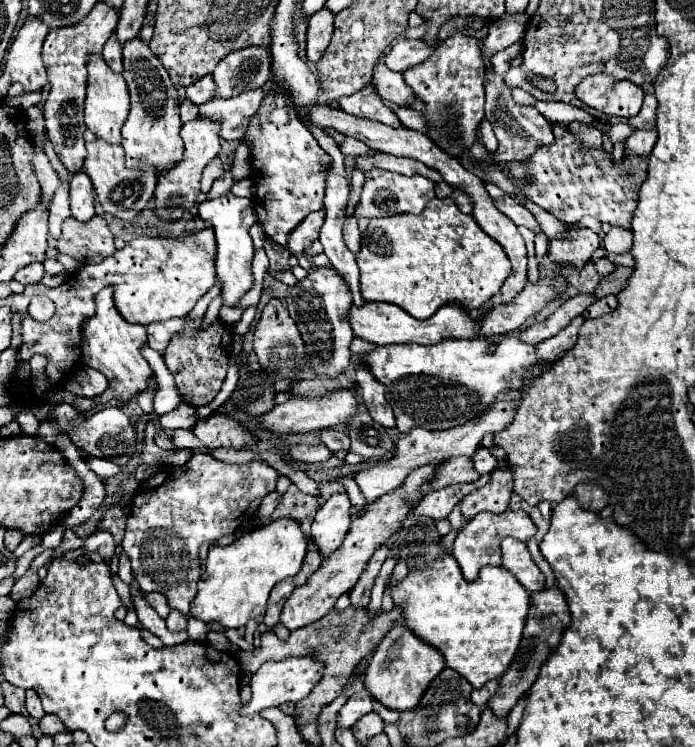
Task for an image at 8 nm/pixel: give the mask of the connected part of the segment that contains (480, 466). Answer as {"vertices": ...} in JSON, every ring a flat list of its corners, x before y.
{"vertices":[[479,448,479,450,475,452,475,456,473,456,473,464,475,464,475,470,477,470,479,474,493,472,493,470,495,470,495,466,497,466,495,458,489,454,489,450,487,450,487,448]]}

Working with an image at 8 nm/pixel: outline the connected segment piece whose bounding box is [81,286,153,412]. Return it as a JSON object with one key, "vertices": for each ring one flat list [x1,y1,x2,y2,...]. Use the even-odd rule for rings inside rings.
{"vertices":[[105,286,95,296,95,316,87,318,83,322,83,332,81,332,81,364,95,368,103,374,107,374,109,388,104,393,95,397,95,412,109,404,113,398,119,400,129,400,133,394,139,394,141,390,147,388,147,378,153,374,147,360,139,354,139,348,147,342,147,332,145,326,141,324,129,324,119,312,117,306,113,304,113,286]]}

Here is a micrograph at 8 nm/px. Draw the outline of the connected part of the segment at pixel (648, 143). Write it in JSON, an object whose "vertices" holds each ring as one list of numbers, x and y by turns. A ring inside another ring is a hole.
{"vertices":[[637,130,625,140,625,158,629,156,639,156,647,158,649,152,653,150,653,144,657,140,655,130]]}

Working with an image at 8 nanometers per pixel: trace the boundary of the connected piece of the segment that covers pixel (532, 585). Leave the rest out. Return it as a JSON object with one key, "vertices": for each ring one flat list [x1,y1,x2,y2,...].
{"vertices":[[505,538,501,542,501,552,503,552,503,566,517,576,517,580,529,590,529,592,539,592,545,588,545,576,541,576,541,570,529,556,527,544]]}

